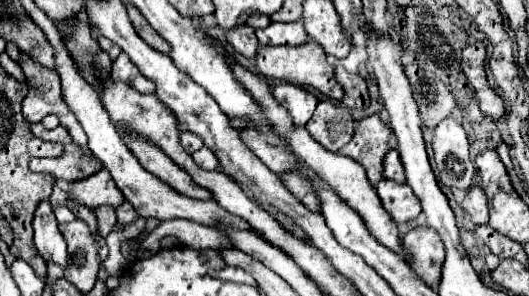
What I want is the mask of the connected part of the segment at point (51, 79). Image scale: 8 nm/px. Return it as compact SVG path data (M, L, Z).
M24 57L22 61L24 61L22 69L26 75L26 85L28 85L28 95L22 101L22 113L26 115L26 119L32 123L38 123L46 115L58 115L62 121L62 127L68 129L74 145L88 149L86 133L82 131L82 125L78 123L78 119L74 119L74 113L70 111L70 107L66 107L62 99L58 75L42 69L28 57Z

